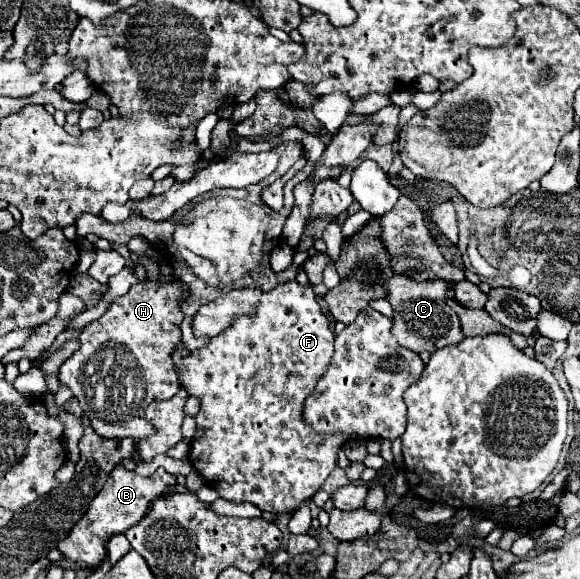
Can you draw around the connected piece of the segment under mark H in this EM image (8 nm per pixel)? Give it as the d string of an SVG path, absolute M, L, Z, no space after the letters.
M136 283L130 291L116 299L110 309L96 321L88 323L80 333L80 349L62 363L60 383L68 385L78 399L78 405L84 409L86 417L92 423L92 429L110 439L134 437L142 439L150 435L152 427L144 419L144 409L156 399L170 399L178 389L178 379L174 375L172 351L180 343L180 323L184 319L180 311L180 299L188 293L186 283Z

